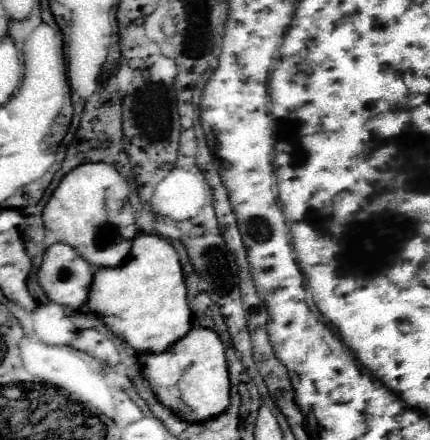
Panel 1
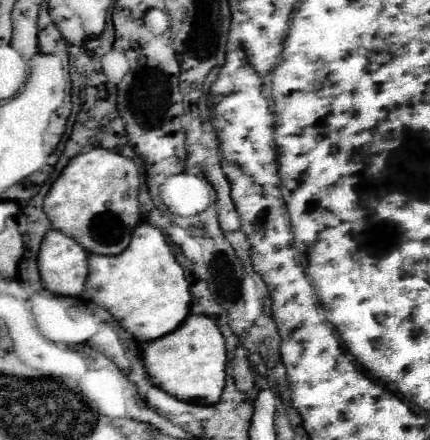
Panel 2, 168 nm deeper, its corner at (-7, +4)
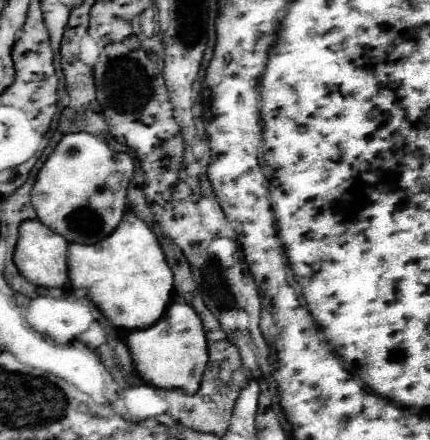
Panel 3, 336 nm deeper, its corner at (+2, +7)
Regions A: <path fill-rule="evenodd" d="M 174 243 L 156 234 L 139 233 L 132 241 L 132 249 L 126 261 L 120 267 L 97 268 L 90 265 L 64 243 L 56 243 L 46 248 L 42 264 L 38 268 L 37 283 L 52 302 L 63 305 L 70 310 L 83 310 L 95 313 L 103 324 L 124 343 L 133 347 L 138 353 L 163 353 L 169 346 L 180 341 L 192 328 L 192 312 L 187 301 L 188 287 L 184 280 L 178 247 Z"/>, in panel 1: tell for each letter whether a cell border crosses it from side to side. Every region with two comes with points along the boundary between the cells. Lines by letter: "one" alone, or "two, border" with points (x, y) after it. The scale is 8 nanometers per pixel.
A: two, border (96, 269), (92, 273), (91, 285), (87, 298), (81, 306), (82, 309)

